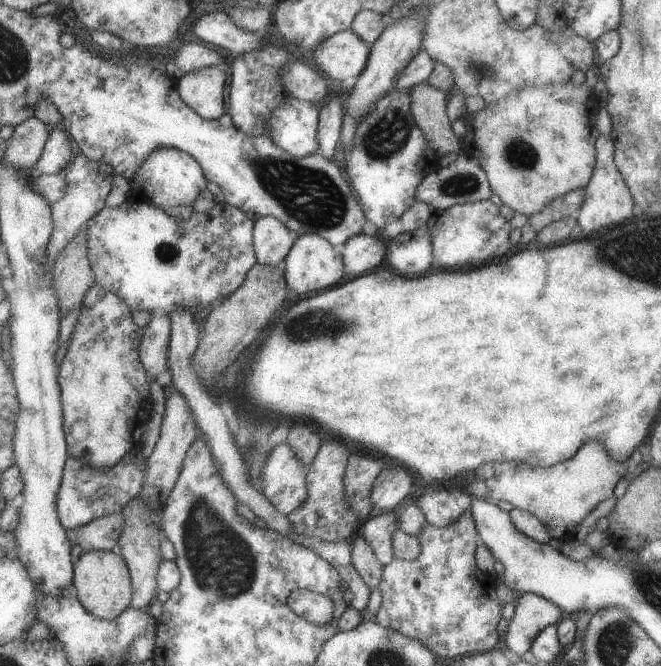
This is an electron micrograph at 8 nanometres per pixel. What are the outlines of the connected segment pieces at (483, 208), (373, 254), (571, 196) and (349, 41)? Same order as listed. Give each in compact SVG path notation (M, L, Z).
M489 199L436 209L429 224L433 267L465 270L467 262L469 266L478 267L483 262L495 261L511 247L507 238L511 229L509 221L499 213L498 206Z
M379 233L373 236L355 235L345 244L342 254L347 272L362 275L379 266L386 253L386 242Z
M575 189L554 198L539 210L539 212L528 217L527 224L531 225L531 228L538 233L544 226L556 220L567 217L576 219L583 202L582 194L583 190Z
M347 29L324 40L312 50L314 60L330 79L350 84L369 60L369 52L358 35Z

